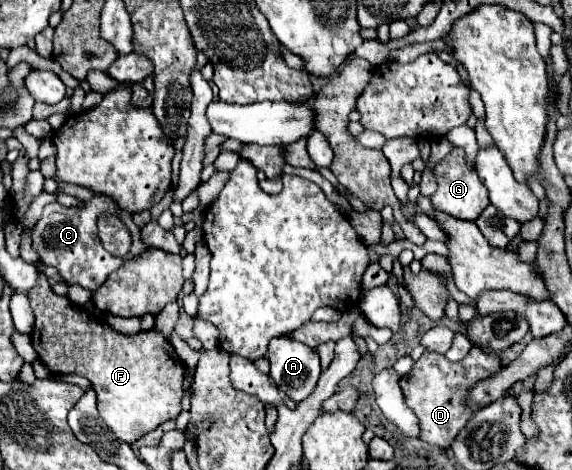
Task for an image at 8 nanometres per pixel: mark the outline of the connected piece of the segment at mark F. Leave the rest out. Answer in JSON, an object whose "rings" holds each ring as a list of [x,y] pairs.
{"rings":[[[42,273],[28,299],[36,315],[36,327],[30,337],[38,359],[54,375],[74,373],[90,379],[98,395],[98,413],[118,439],[132,443],[160,423],[180,415],[184,363],[164,335],[154,329],[144,337],[140,333],[122,335],[114,331],[108,323],[92,319],[68,297],[56,295]]]}

